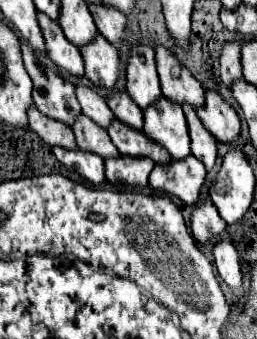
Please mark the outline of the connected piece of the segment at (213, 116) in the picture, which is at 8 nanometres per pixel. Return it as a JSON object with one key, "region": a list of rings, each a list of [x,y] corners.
{"region":[[[208,89],[206,91],[206,101],[200,111],[196,111],[204,127],[222,143],[230,143],[238,137],[240,133],[240,117],[236,109],[222,99],[218,91]]]}

